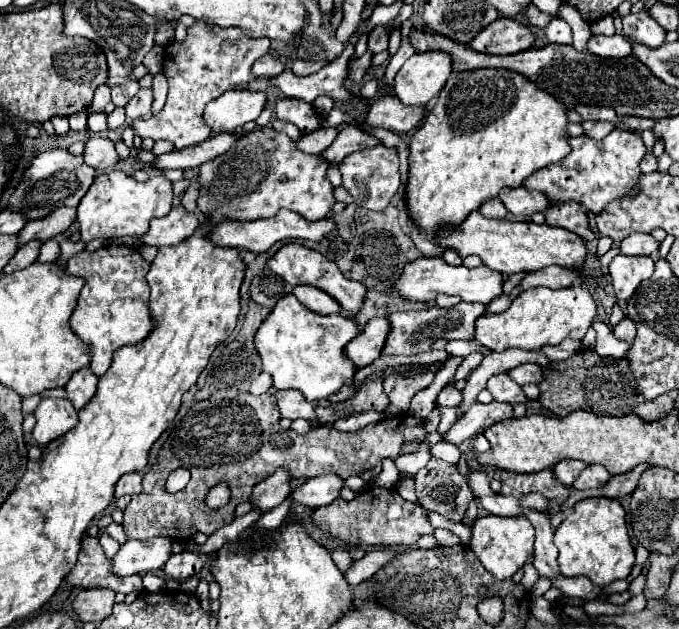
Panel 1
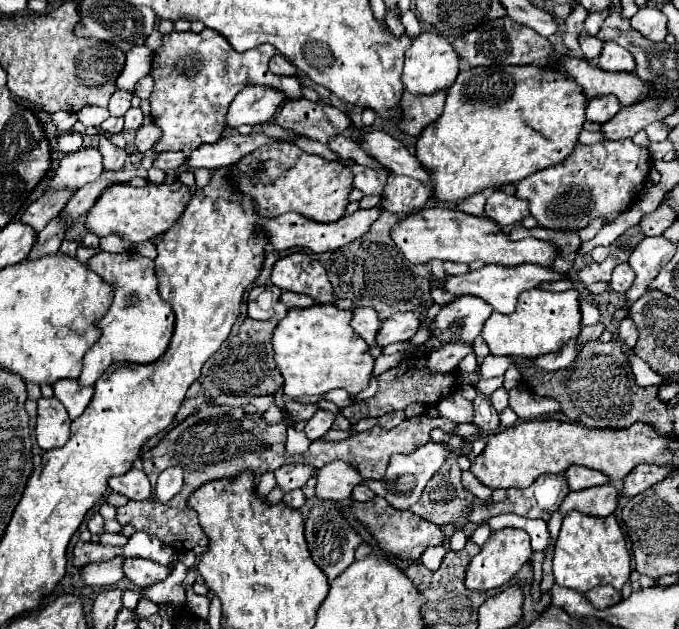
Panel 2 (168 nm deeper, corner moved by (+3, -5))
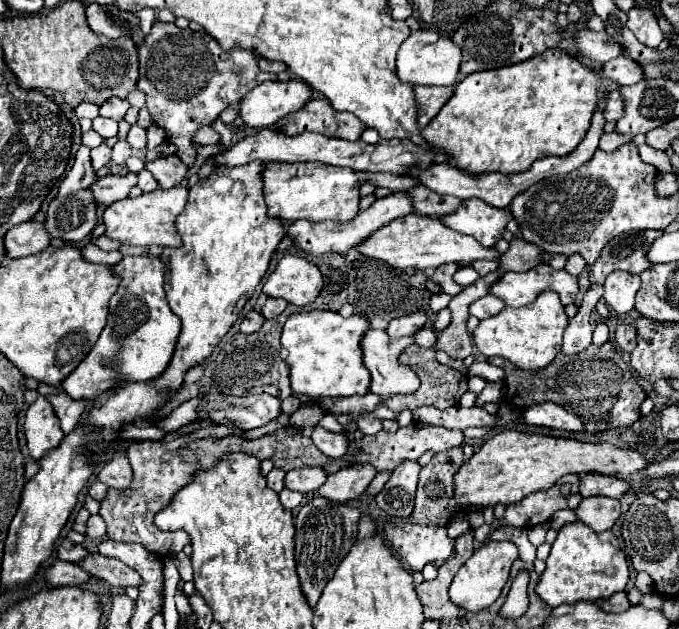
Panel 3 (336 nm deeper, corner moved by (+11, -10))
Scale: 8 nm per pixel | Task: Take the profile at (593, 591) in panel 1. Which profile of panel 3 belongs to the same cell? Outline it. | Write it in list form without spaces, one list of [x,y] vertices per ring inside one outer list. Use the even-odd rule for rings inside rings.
[[[616,592],[608,600],[596,600],[596,604],[606,612],[624,612],[630,606],[630,602],[626,598],[626,592]]]

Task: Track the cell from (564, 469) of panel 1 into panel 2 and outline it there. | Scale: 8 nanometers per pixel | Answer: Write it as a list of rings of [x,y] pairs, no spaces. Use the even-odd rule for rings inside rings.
[[[570,467],[566,471],[566,479],[568,479],[568,485],[572,491],[610,483],[610,479],[604,477],[604,473],[596,473],[594,469],[588,469],[588,467]]]

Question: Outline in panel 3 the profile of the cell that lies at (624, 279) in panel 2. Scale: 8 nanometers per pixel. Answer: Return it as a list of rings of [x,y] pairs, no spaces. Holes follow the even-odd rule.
[[[612,272],[604,284],[604,300],[616,312],[630,312],[634,296],[640,288],[640,276],[628,272]]]

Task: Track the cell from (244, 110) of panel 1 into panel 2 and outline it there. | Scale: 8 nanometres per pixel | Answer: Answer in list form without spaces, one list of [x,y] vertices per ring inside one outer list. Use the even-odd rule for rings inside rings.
[[[250,85],[244,87],[234,101],[230,103],[226,123],[228,127],[240,125],[264,125],[274,119],[278,107],[286,101],[286,95],[280,89],[264,87],[264,85]]]

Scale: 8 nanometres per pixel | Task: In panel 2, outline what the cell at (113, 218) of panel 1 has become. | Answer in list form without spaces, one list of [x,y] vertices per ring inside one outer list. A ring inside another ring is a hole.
[[[180,181],[174,183],[162,183],[162,185],[146,185],[146,187],[130,187],[130,185],[114,185],[106,189],[96,205],[90,209],[86,217],[86,227],[90,233],[96,233],[98,237],[106,237],[110,233],[120,235],[122,239],[128,239],[132,243],[150,241],[162,233],[166,233],[184,213],[186,205],[190,203],[192,191],[182,185]]]

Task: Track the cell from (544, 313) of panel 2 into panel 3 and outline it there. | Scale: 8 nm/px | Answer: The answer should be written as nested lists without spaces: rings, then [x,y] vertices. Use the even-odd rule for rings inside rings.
[[[544,290],[544,294],[536,296],[536,302],[524,308],[504,308],[500,314],[480,320],[474,330],[474,342],[484,358],[502,356],[510,360],[514,366],[524,370],[538,370],[552,362],[552,358],[560,352],[562,334],[568,326],[568,316],[556,292]]]

